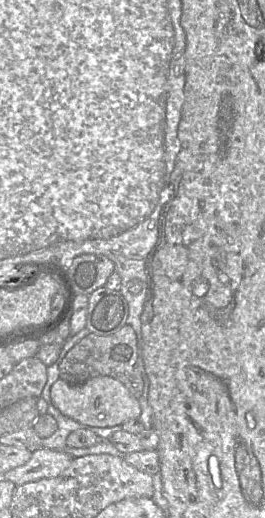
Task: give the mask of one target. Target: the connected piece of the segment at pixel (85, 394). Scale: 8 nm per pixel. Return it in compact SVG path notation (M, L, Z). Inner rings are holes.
M96 376L82 384L70 384L61 378L50 389L53 405L65 416L85 425L111 427L122 425L141 414L139 400L117 379L110 376Z

